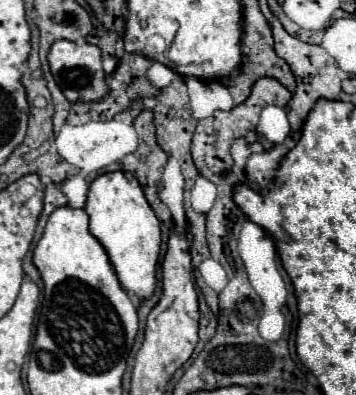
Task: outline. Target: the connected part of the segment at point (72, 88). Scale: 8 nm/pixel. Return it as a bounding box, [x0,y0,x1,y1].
[48,40,110,102]

